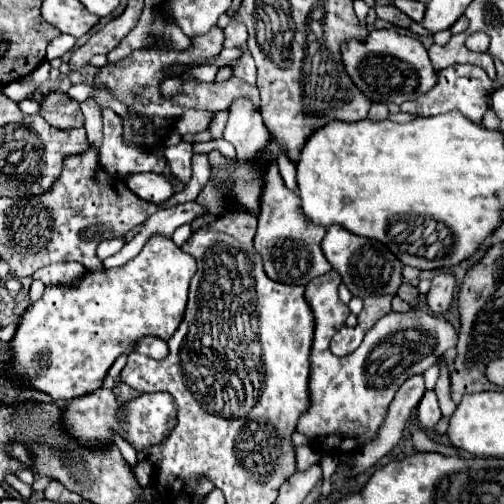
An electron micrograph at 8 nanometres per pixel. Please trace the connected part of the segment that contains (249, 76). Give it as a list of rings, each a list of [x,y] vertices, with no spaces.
[[[243,54],[243,56],[239,58],[237,68],[233,68],[233,74],[235,74],[239,80],[247,82],[247,84],[255,84],[255,64],[253,64],[253,56],[251,56],[251,54]]]

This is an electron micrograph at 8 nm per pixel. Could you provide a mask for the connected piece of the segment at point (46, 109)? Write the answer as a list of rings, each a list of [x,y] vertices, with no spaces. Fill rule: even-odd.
[[[53,90],[45,96],[41,116],[49,124],[63,130],[83,126],[83,114],[81,114],[79,102],[75,102],[73,98],[69,98],[65,92],[59,92],[59,90]]]

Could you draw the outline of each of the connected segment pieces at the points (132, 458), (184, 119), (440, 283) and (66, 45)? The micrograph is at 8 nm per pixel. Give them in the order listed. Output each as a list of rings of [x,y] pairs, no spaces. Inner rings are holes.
[[[114,433],[114,443],[119,448],[124,460],[131,466],[134,466],[138,460],[138,454],[135,449],[124,440],[119,434]]]
[[[191,108],[191,110],[185,110],[179,118],[175,118],[173,130],[177,134],[199,134],[199,132],[207,130],[209,118],[211,118],[211,112],[209,110]]]
[[[441,272],[431,280],[431,290],[427,294],[427,306],[433,314],[443,314],[451,306],[455,290],[455,276]]]
[[[61,34],[57,38],[53,38],[47,46],[47,60],[53,60],[53,58],[61,58],[65,56],[73,46],[75,46],[75,38],[69,36],[69,34]]]

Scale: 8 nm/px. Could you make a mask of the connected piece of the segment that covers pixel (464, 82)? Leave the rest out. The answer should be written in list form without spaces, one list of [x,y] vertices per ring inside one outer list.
[[[471,64],[449,66],[449,68],[437,72],[437,84],[429,92],[421,94],[419,98],[415,98],[411,102],[403,102],[401,110],[417,114],[417,116],[437,116],[437,114],[447,114],[447,112],[461,112],[471,122],[479,124],[487,110],[485,94],[491,92],[493,88],[495,88],[495,82],[485,74],[483,68],[471,66]]]

